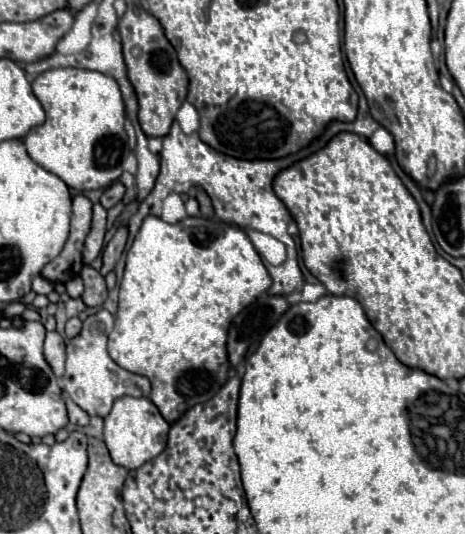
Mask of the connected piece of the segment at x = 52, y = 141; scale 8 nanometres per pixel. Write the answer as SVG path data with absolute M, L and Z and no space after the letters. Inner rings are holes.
M53 68L39 74L31 88L47 114L45 124L31 128L23 138L31 160L79 192L113 184L123 172L123 158L129 154L119 84L111 76L93 70Z

